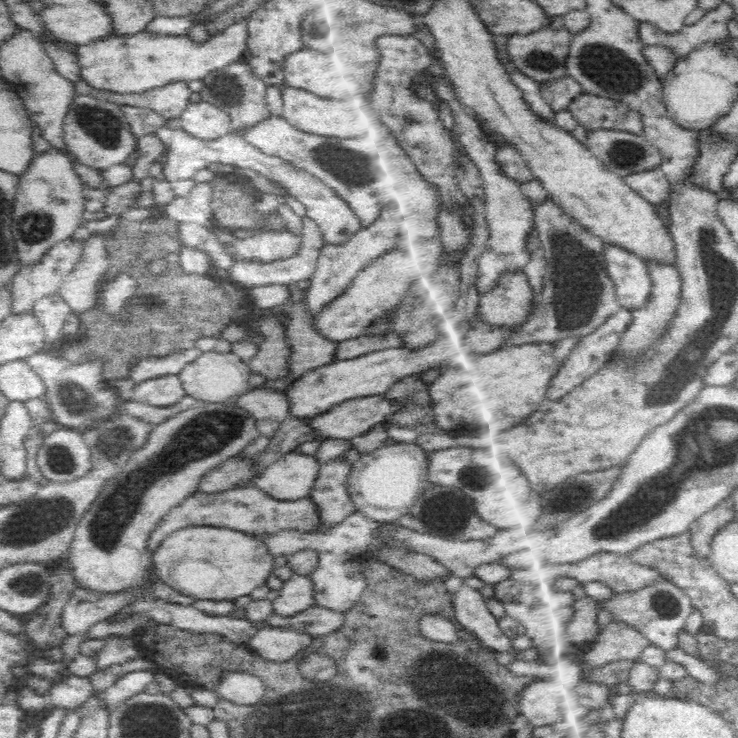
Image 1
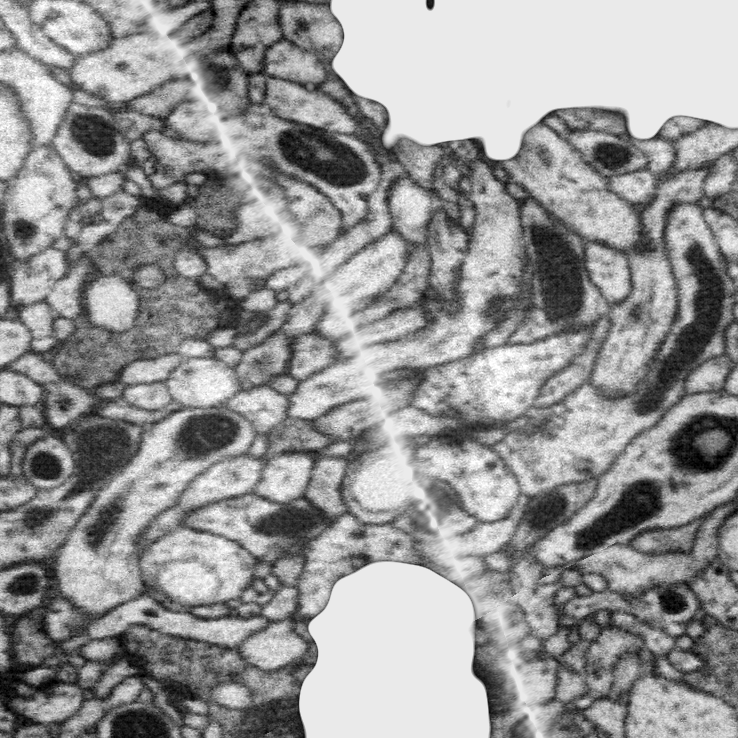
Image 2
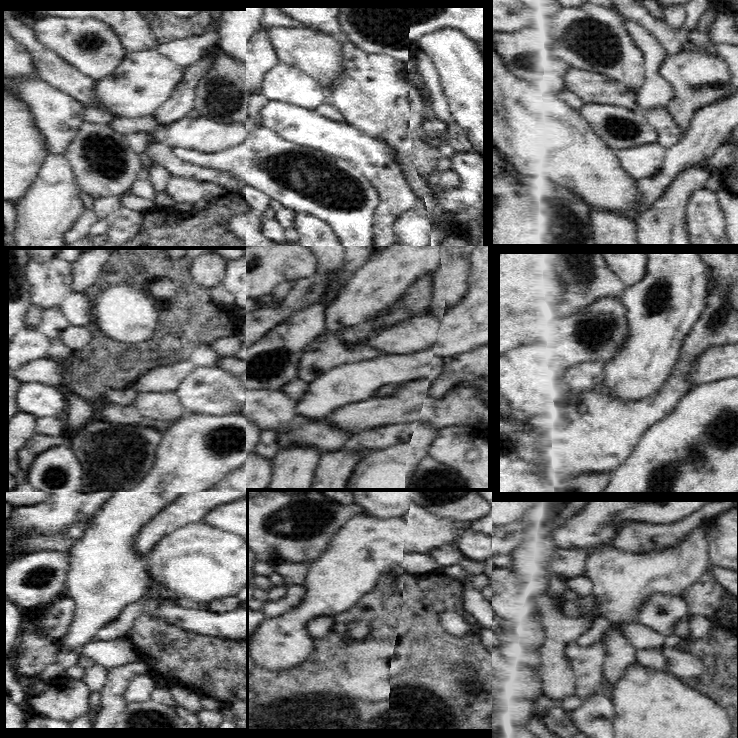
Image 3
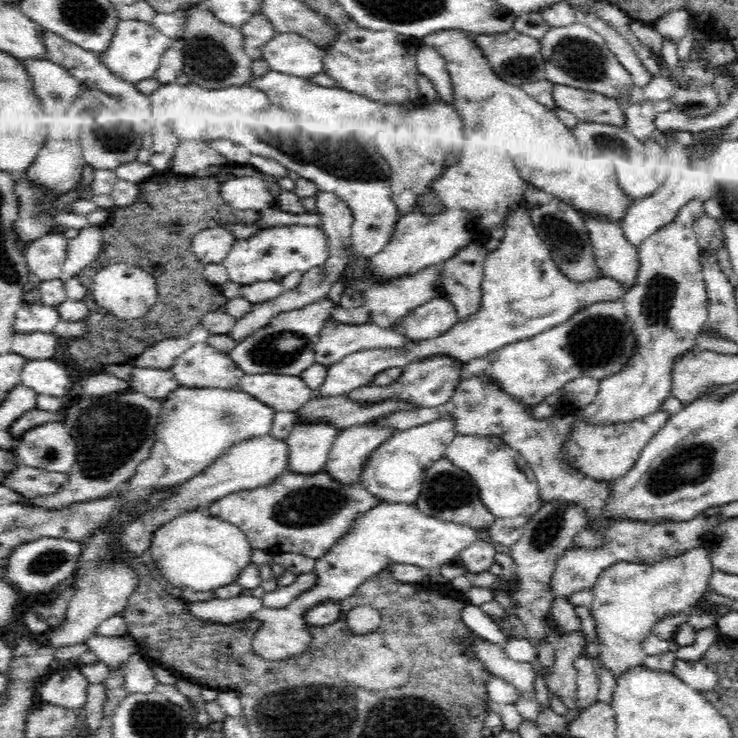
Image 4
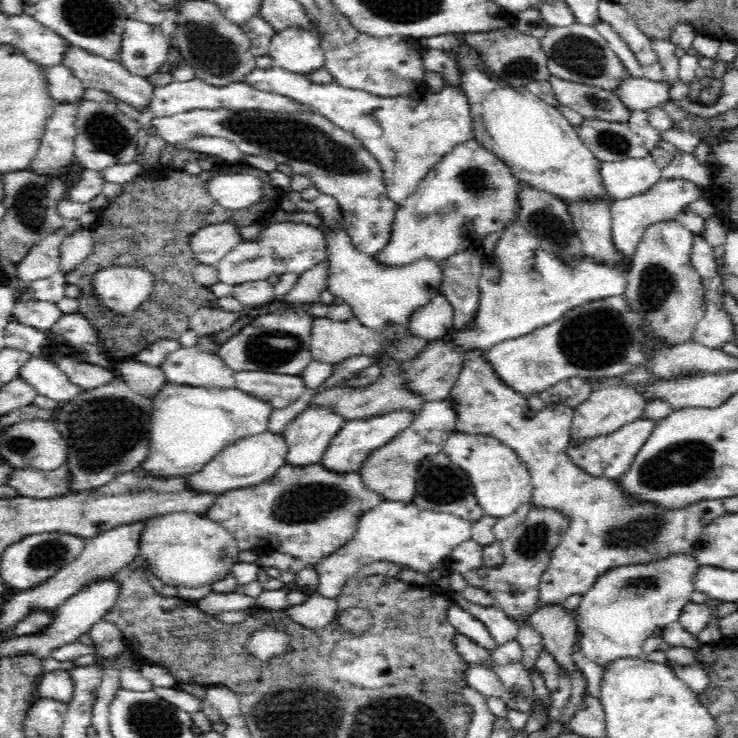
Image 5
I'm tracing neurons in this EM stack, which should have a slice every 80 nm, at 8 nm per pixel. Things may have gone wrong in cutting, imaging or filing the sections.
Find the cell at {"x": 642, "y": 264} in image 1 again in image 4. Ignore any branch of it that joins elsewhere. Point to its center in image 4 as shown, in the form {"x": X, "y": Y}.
{"x": 618, "y": 258}

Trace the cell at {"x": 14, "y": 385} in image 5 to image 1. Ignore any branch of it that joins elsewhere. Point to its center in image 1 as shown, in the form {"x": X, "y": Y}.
{"x": 9, "y": 443}

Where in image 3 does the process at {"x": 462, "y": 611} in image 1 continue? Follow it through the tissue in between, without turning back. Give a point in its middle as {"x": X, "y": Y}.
{"x": 472, "y": 600}

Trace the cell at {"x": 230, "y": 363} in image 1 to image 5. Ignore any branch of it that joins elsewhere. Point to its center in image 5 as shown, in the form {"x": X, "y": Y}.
{"x": 190, "y": 366}

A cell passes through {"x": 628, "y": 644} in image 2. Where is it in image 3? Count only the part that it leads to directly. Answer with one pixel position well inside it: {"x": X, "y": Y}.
{"x": 588, "y": 663}

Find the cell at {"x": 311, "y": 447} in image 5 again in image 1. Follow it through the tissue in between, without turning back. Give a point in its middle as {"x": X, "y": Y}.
{"x": 292, "y": 479}

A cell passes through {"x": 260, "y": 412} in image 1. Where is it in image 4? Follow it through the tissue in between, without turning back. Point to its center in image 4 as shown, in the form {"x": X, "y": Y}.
{"x": 284, "y": 393}

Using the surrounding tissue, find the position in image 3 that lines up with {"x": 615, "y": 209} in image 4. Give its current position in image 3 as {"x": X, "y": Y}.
{"x": 610, "y": 187}

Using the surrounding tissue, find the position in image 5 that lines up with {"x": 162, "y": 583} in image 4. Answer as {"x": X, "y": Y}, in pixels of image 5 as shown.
{"x": 156, "y": 583}

